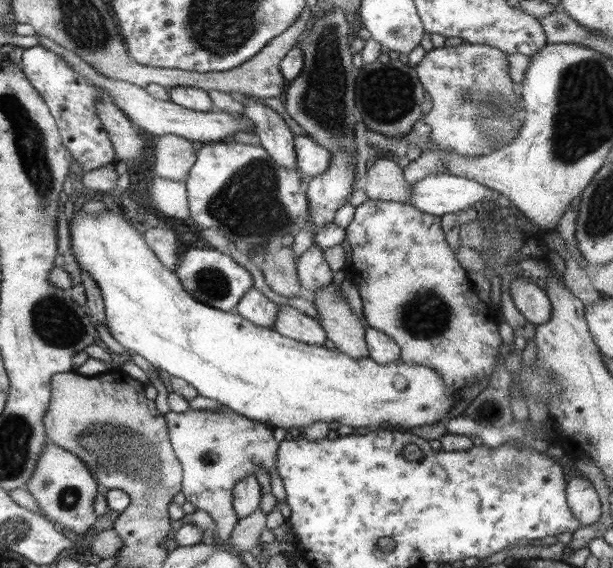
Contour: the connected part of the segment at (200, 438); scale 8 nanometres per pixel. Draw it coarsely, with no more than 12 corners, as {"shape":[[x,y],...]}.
{"shape":[[224,406],[163,417],[185,502],[237,522],[233,485],[274,472],[268,426]]}

